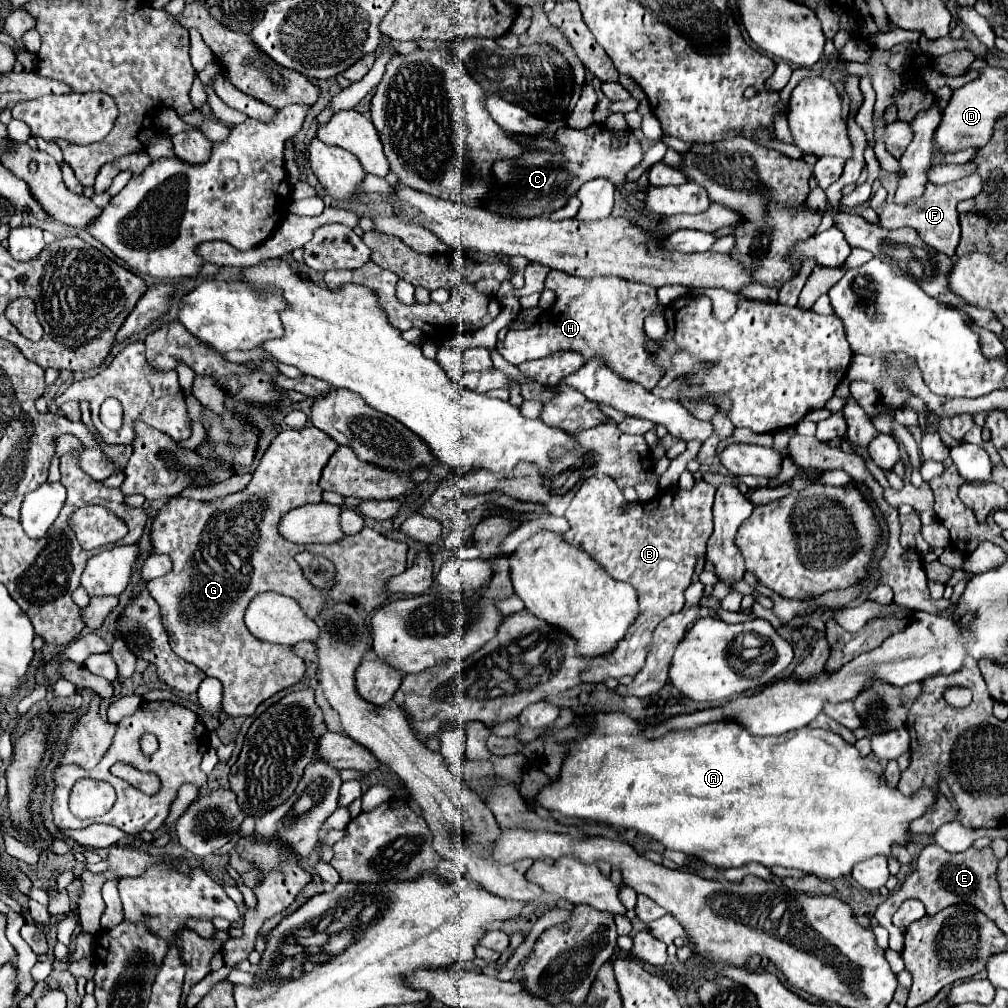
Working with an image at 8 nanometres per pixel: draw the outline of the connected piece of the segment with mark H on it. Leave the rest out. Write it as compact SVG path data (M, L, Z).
M551 270L545 278L545 286L555 290L557 302L545 312L543 320L537 320L539 326L535 326L535 330L507 332L505 340L497 342L497 352L501 344L501 356L509 364L519 366L527 360L537 360L559 350L577 350L585 356L585 360L595 352L603 354L603 358L607 358L607 366L611 366L617 374L645 386L655 386L663 378L663 368L645 348L649 338L643 330L643 322L653 314L653 310L665 310L665 306L657 302L653 286L621 278L587 280L569 276L561 270Z

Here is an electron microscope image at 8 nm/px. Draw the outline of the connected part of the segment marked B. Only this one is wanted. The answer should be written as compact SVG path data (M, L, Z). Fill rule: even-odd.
M605 474L587 478L565 512L571 524L565 538L591 552L609 574L635 586L639 594L639 616L633 626L619 640L615 650L587 660L577 654L575 638L525 608L503 616L495 640L489 640L463 662L441 662L423 672L403 676L393 700L413 716L413 730L423 736L433 736L449 720L455 720L459 726L471 720L491 724L515 718L531 702L545 700L577 684L635 676L645 664L647 644L653 640L651 634L655 626L663 618L677 614L685 604L683 592L691 584L697 558L705 556L705 544L713 532L715 493L715 486L699 480L691 490L671 488L649 502L625 502L613 478Z

